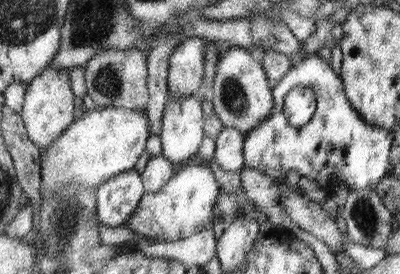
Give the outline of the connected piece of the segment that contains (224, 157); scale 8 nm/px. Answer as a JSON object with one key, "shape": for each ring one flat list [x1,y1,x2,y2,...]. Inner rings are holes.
{"shape":[[224,127,215,139,214,158,220,168,229,172,245,167,244,144,246,135,236,128]]}

